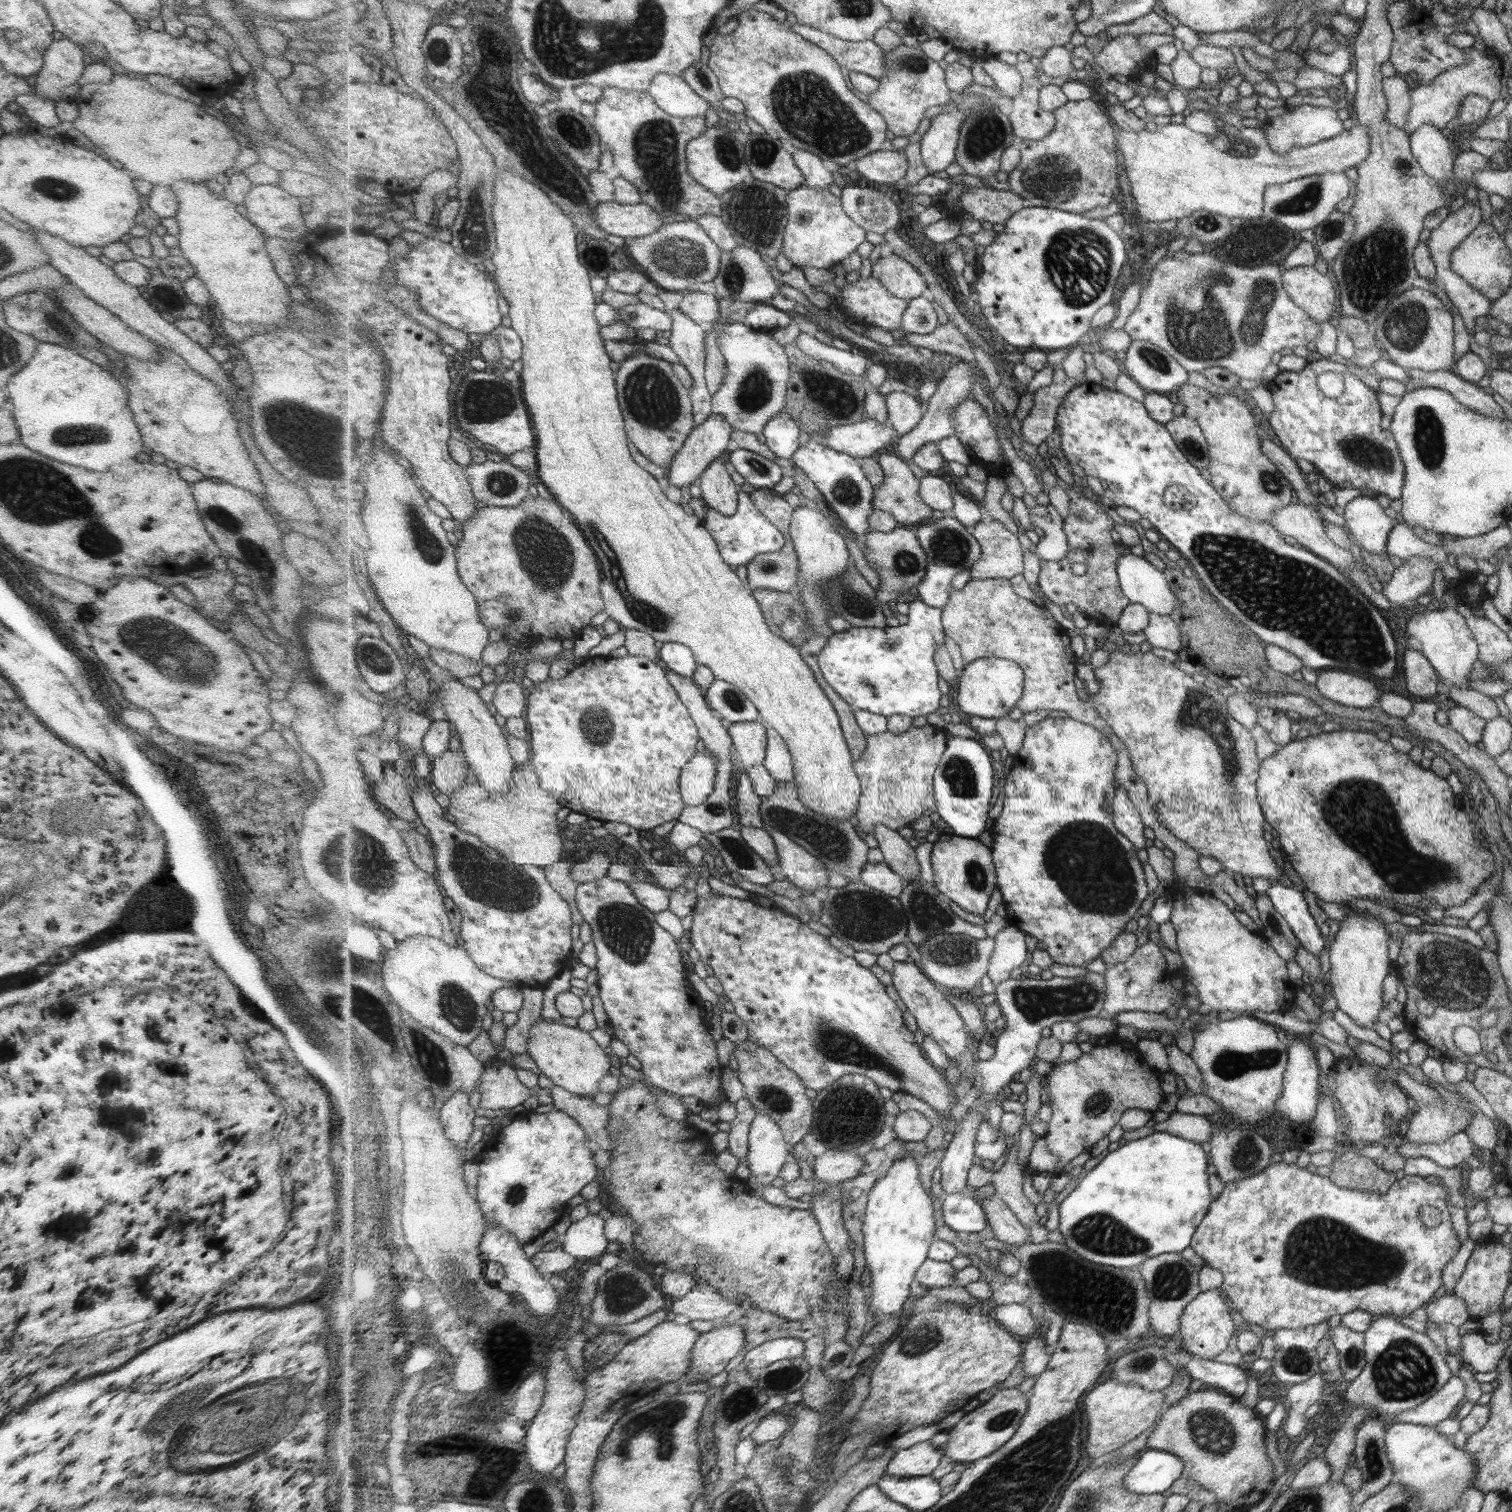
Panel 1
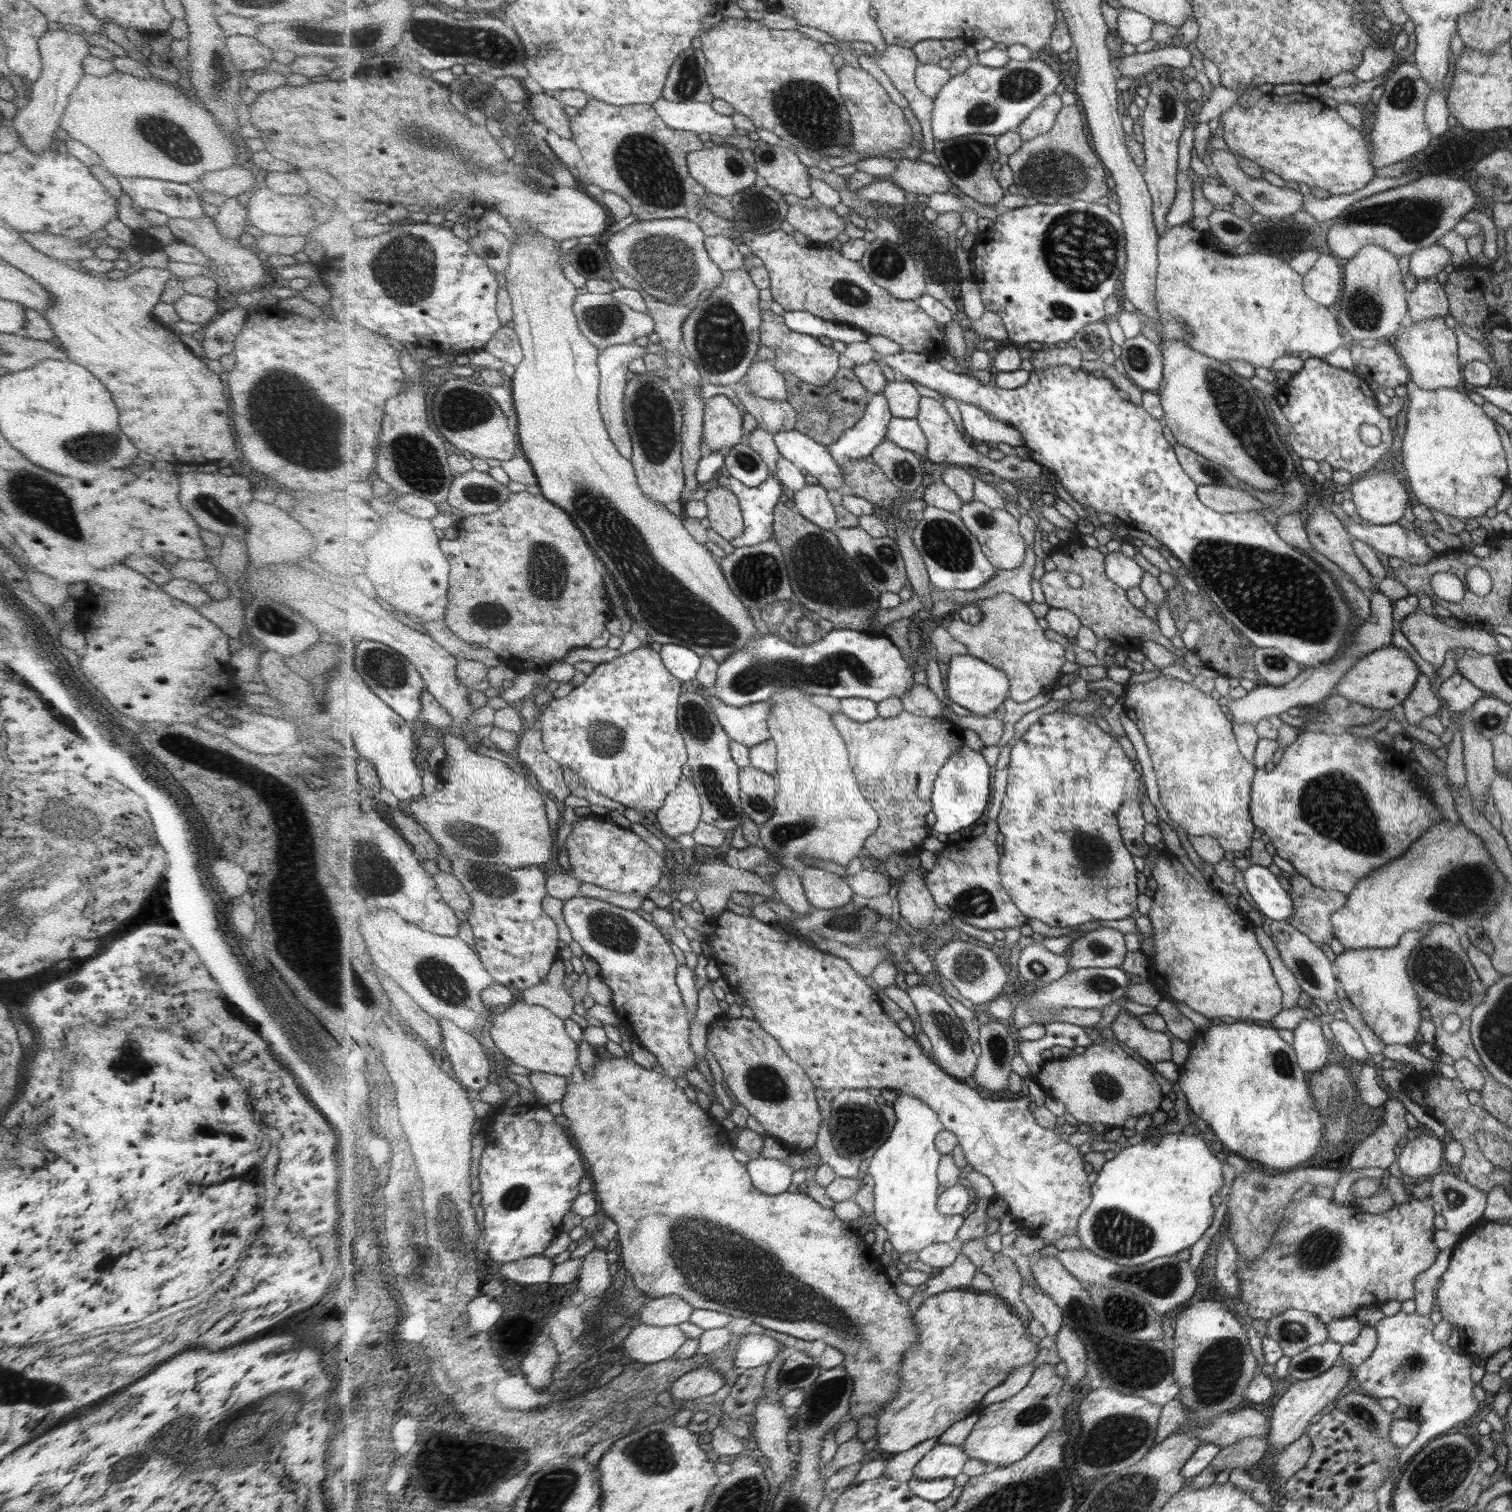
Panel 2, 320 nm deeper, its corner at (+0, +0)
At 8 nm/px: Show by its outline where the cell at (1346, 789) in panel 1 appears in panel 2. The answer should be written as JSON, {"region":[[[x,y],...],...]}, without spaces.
{"region":[[[1317,729],[1313,731],[1302,732],[1289,746],[1284,748],[1280,761],[1272,768],[1270,772],[1264,769],[1254,769],[1253,780],[1251,781],[1251,800],[1250,815],[1251,820],[1256,827],[1259,827],[1267,836],[1268,841],[1274,846],[1276,855],[1283,860],[1287,860],[1294,870],[1307,878],[1311,884],[1323,890],[1334,890],[1345,894],[1352,894],[1352,890],[1361,882],[1361,879],[1374,871],[1378,866],[1385,865],[1386,862],[1399,858],[1417,838],[1426,833],[1430,826],[1443,820],[1440,810],[1433,808],[1433,804],[1419,804],[1419,802],[1429,802],[1429,796],[1425,792],[1417,790],[1413,772],[1409,772],[1409,759],[1405,756],[1405,767],[1392,761],[1385,751],[1379,750],[1378,743],[1372,738],[1362,738],[1353,736],[1349,733],[1337,735],[1326,735]]]}

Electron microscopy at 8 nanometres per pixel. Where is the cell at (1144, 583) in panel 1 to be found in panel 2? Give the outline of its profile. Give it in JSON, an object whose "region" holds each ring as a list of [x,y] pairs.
{"region":[[[1123,550],[1109,552],[1106,555],[1107,576],[1124,590],[1131,590],[1141,586],[1145,572],[1134,559],[1127,558]]]}

